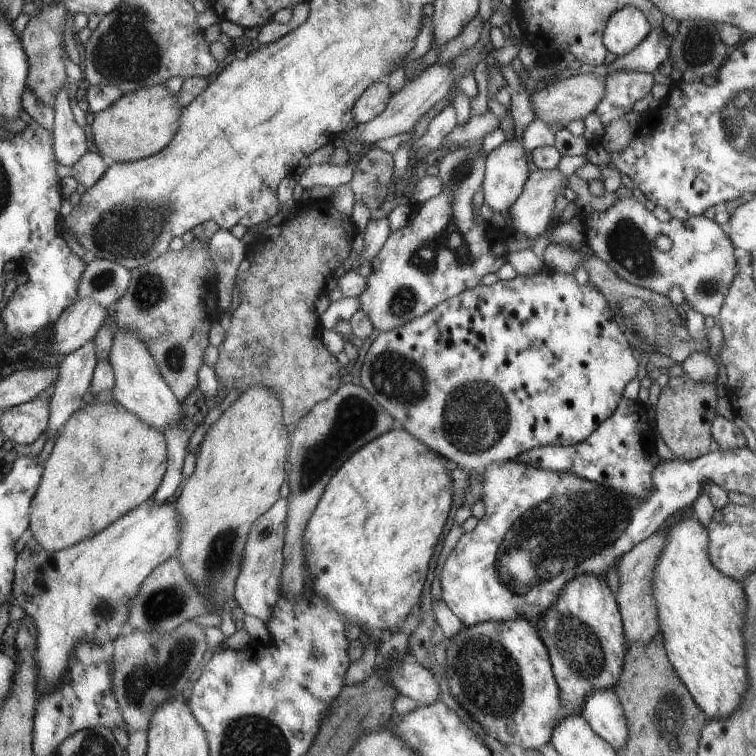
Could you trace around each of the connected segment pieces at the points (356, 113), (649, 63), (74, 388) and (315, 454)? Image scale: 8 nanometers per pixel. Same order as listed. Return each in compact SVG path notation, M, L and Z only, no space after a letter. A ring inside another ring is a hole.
M382 79L376 81L371 87L368 87L363 95L356 100L355 106L352 108L353 117L357 123L366 123L381 114L389 98L391 92L388 89L387 82Z
M664 30L648 32L643 42L623 56L616 57L607 65L610 74L617 70L641 70L653 72L668 56L668 34Z
M87 340L76 351L70 352L57 362L57 382L51 387L54 391L50 393L48 426L44 429L46 440L55 438L69 415L83 406L86 401L86 395L89 392L88 386L97 361L93 342L95 340Z
M342 383L339 388L327 399L320 401L307 415L303 415L293 424L293 440L289 444L289 492L287 496L287 518L285 520L284 543L282 546L282 557L284 560L280 576L280 594L288 593L289 596L299 596L302 592L305 578L305 558L303 558L303 528L315 510L323 488L331 475L343 464L347 457L355 450L363 446L376 436L391 430L396 426L394 418L363 388L353 383Z

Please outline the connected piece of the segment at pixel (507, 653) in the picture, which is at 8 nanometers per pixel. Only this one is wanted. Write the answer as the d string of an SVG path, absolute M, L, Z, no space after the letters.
M523 618L508 620L507 622L480 622L470 626L462 626L459 630L459 634L455 638L448 638L447 646L445 646L445 678L447 678L447 688L449 688L449 694L456 699L457 704L495 740L499 742L505 742L505 744L517 744L521 748L527 750L538 750L541 746L545 746L550 741L552 732L555 730L555 726L562 718L559 708L561 708L561 702L559 702L559 685L557 684L555 673L552 671L551 657L548 655L548 648L541 640L536 628Z

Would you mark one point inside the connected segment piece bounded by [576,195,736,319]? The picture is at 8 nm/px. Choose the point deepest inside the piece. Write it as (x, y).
(699, 262)

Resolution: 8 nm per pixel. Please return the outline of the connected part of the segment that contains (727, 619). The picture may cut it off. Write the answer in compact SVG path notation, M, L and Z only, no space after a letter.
M694 515L669 526L668 543L653 575L653 597L668 659L689 692L693 692L693 700L711 718L713 714L731 714L745 692L741 638L745 598L743 583L725 576L712 563L708 544L707 528Z

